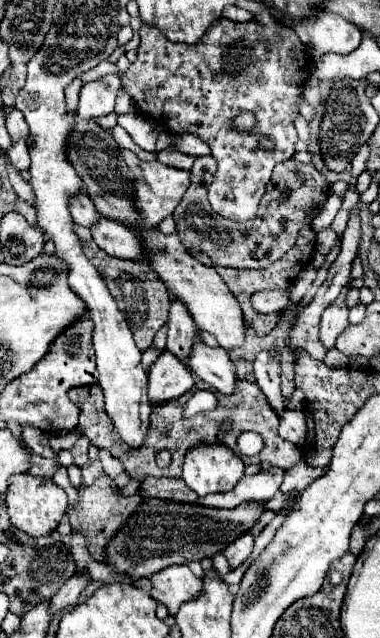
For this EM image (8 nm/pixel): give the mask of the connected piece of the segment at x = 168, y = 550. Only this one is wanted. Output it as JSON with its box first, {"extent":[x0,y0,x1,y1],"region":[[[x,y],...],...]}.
{"extent":[105,498,265,580],"region":[[[143,498],[139,508],[119,528],[119,532],[107,542],[105,556],[107,564],[119,574],[127,574],[135,580],[149,578],[151,574],[173,566],[187,564],[189,560],[211,558],[223,552],[243,532],[249,532],[265,504],[239,504],[233,510],[227,508],[205,508],[201,504],[185,504],[157,498]]]}

